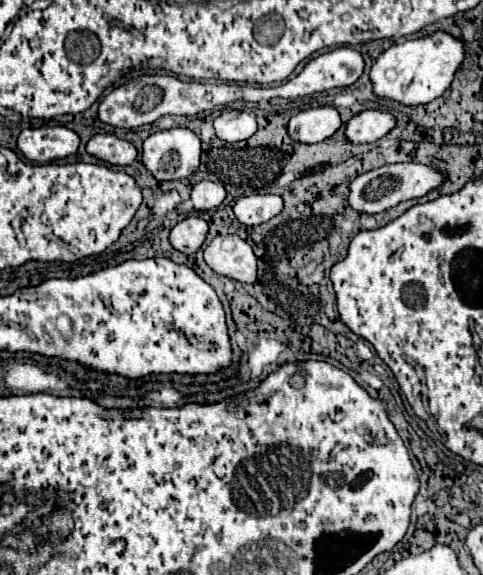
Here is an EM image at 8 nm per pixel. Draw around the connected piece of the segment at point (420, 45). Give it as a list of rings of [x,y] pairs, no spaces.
[[[437,31],[425,39],[411,39],[399,45],[391,45],[383,51],[371,65],[369,79],[373,83],[373,93],[383,99],[391,99],[403,105],[425,105],[443,95],[451,85],[455,71],[465,59],[463,43],[449,33]]]

